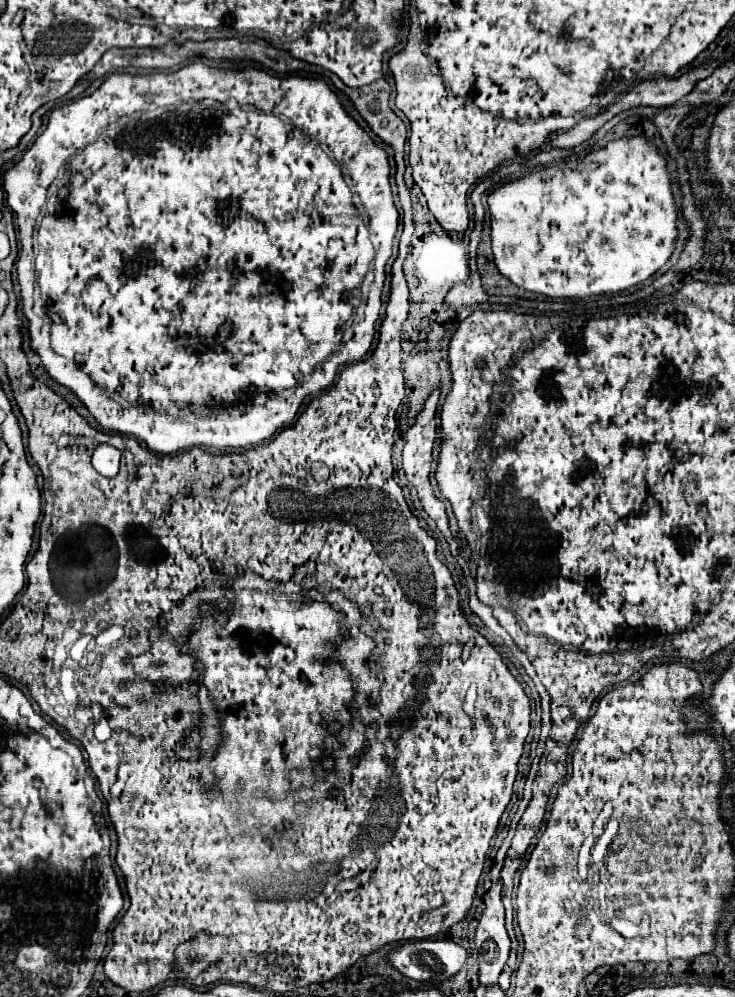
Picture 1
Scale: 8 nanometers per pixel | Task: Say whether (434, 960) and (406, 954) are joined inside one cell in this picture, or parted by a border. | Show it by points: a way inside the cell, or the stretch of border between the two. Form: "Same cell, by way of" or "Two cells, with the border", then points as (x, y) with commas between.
Same cell, by way of (425, 956)

